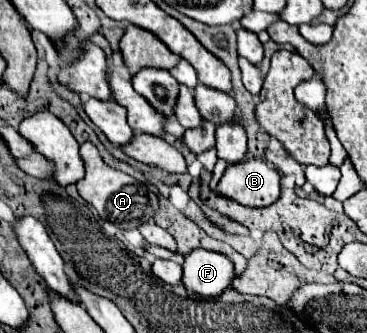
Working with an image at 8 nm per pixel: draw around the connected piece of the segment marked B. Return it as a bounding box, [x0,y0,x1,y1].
[217,157,279,207]

